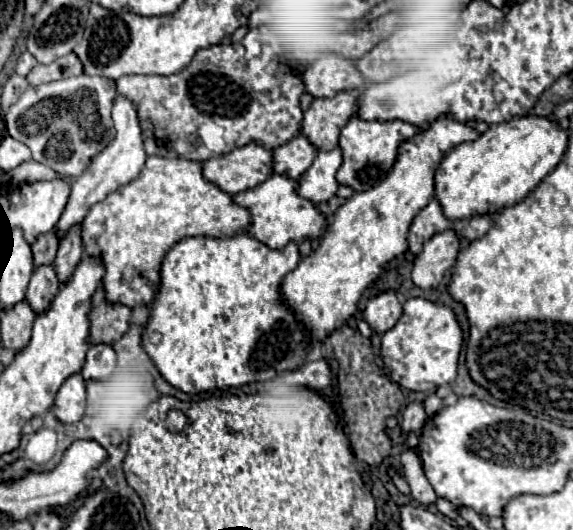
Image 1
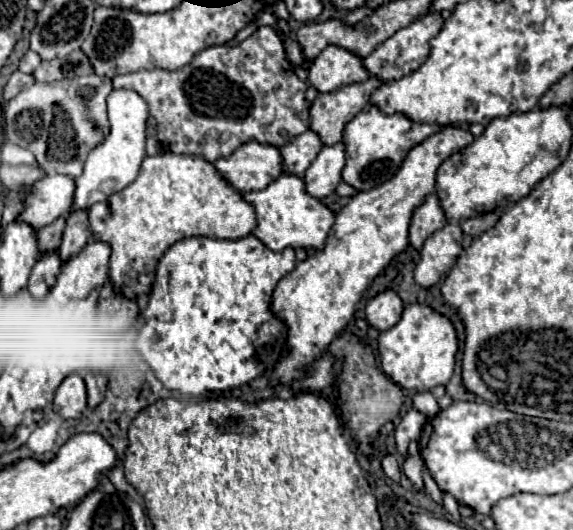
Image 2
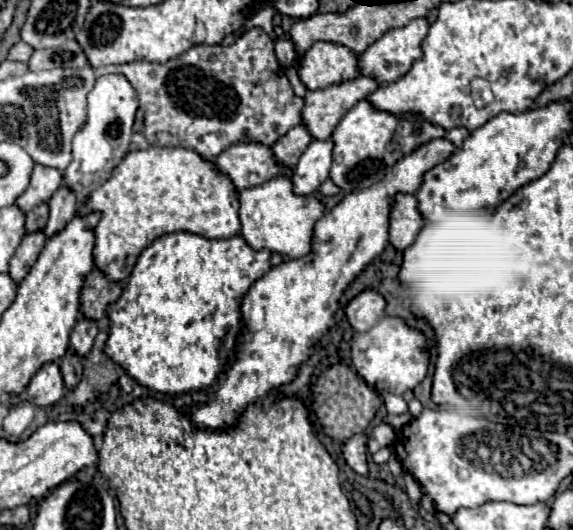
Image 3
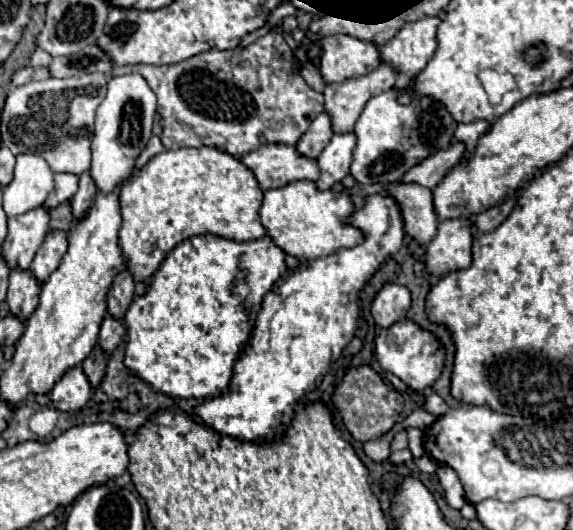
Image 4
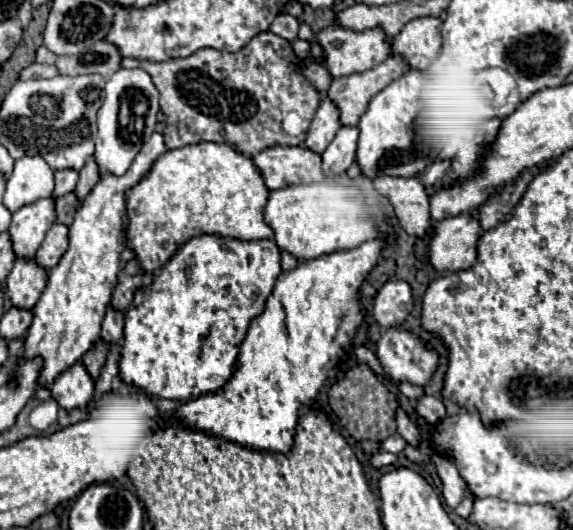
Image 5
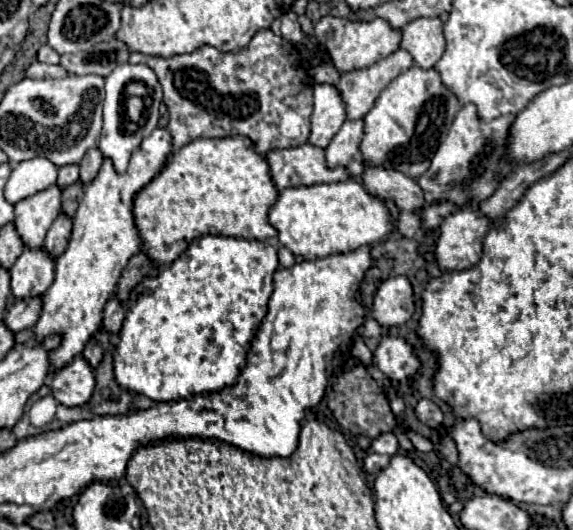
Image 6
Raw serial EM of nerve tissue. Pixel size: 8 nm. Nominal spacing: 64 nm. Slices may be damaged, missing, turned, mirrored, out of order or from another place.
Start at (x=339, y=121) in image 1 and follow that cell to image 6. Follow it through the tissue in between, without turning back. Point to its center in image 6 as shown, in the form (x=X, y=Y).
(x=359, y=90)

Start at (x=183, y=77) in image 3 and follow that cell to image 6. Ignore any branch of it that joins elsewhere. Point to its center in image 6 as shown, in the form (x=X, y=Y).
(x=211, y=95)

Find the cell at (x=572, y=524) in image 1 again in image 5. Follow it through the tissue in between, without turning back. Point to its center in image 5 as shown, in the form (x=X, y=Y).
(x=528, y=523)

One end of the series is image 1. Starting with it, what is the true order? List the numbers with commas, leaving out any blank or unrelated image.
1, 2, 3, 4, 5, 6

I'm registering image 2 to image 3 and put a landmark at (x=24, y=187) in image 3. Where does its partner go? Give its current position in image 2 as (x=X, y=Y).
(x=42, y=196)

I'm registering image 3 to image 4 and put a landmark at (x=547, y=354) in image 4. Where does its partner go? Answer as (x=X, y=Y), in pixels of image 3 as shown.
(x=523, y=362)

